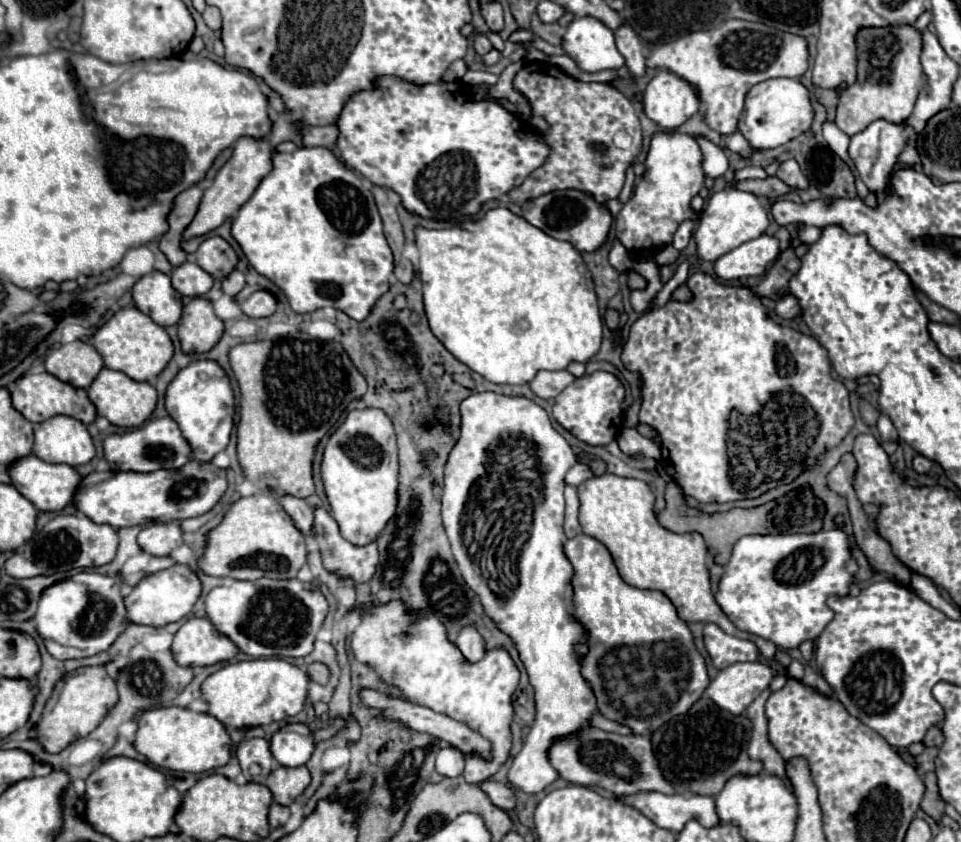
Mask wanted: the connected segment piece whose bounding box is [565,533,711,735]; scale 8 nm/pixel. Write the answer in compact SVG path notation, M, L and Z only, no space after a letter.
M577 535L565 543L565 555L575 569L573 577L573 605L575 617L589 631L589 653L583 659L583 677L597 695L599 713L607 719L625 723L635 735L651 735L659 725L685 713L711 683L705 667L705 659L697 653L693 635L685 621L679 619L673 603L659 591L643 591L627 585L609 553L609 549L589 537Z

